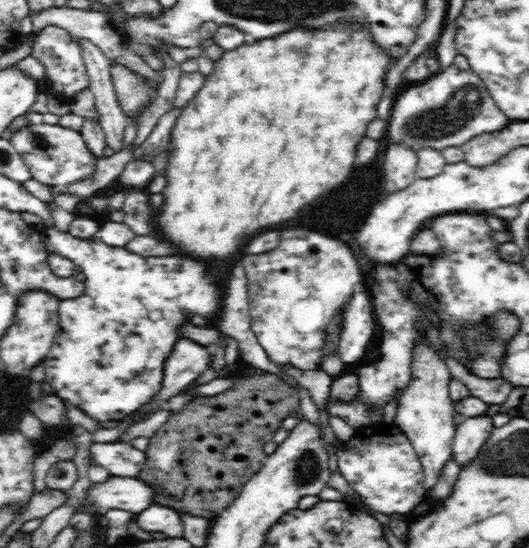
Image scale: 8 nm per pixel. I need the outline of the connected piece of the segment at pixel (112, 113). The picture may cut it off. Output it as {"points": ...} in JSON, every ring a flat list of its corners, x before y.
{"points":[[78,39,88,74,90,91,95,98,95,108,105,133,105,140,114,152,125,150,122,135,131,118,124,114,117,102,115,88,110,74,111,61,104,52,88,39]]}

